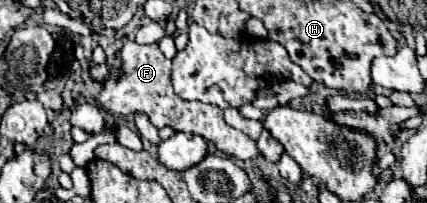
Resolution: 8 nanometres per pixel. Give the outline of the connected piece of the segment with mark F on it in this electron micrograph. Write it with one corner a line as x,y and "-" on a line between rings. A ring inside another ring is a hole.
127,42
119,50
117,56
121,60
119,78
107,80
99,94
99,102
107,112
111,112
113,116
115,114
129,116
129,114
143,112
149,116
149,120
155,128
169,126
177,132
199,134
227,156
233,156
239,160
255,160
259,156
257,142
253,138
249,138
247,134
243,134
241,130
235,130
229,124
225,124
221,108
217,108
213,104
203,104
203,102
187,102
187,100
181,100
173,92
171,78
169,78
171,60
167,60
163,56
163,52
159,50
159,44
141,46
137,42

